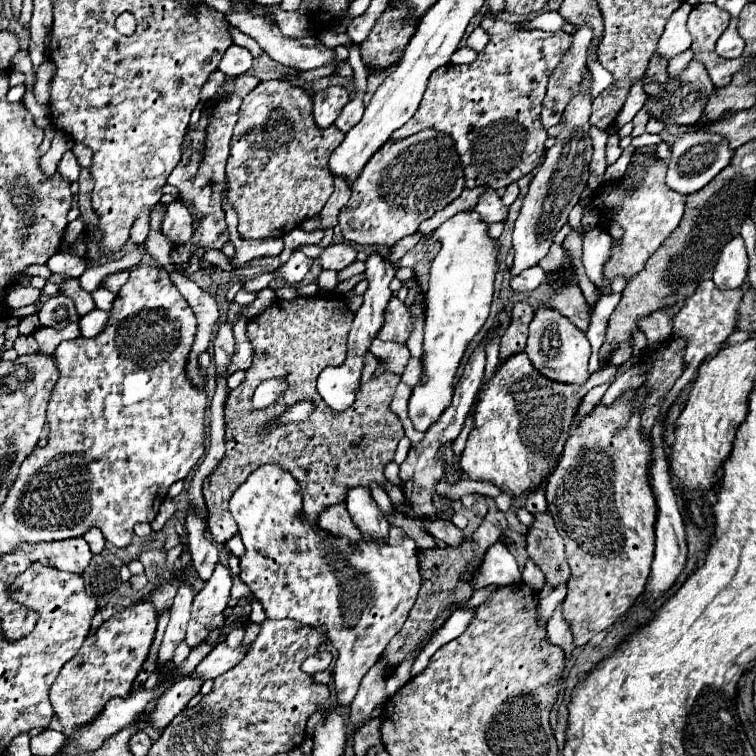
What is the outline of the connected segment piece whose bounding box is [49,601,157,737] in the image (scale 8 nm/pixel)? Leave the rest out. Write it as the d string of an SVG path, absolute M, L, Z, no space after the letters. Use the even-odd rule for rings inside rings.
M149 601L133 603L125 607L121 613L113 615L109 621L105 621L95 635L85 639L85 643L71 657L71 661L63 665L59 677L51 685L49 697L55 715L63 725L65 737L71 737L75 729L91 723L103 711L109 699L127 697L131 693L135 677L139 675L141 665L149 655L155 629L157 629L157 617L153 605ZM103 655L113 655L113 665Z

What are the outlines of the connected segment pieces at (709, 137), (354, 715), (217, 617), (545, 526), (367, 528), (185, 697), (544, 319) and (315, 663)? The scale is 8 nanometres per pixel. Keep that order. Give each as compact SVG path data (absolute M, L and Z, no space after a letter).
M689 131L679 135L679 139L671 147L671 159L667 165L667 185L681 193L689 195L703 189L719 171L723 171L733 159L733 149L729 141L711 131Z
M379 657L379 661L363 677L361 687L349 707L349 725L351 727L365 721L377 705L383 705L387 701L389 695L385 691L385 669L387 669L387 659Z
M221 563L215 565L213 577L207 581L203 591L193 599L191 609L191 621L187 627L187 645L199 647L203 639L207 639L207 633L215 627L223 627L225 623L225 607L229 603L231 595L231 575L229 569Z
M549 513L535 515L535 523L527 533L527 553L545 573L547 583L553 587L559 583L567 585L571 571L563 551L563 537L557 533Z
M355 487L347 491L347 509L363 535L373 537L377 541L387 539L389 523L379 505L373 501L371 491L367 491L367 487Z
M187 675L187 679L177 681L173 687L169 687L161 697L155 713L151 715L149 721L145 721L143 731L151 735L153 741L159 739L161 731L169 725L169 721L179 715L187 703L201 691L205 681L201 681L197 675Z
M539 309L529 325L529 339L525 347L527 357L531 359L533 367L541 373L547 375L551 381L559 383L577 383L583 385L589 379L589 355L591 355L591 345L585 337L583 331L579 331L569 319L565 319L559 311L553 309Z
M321 651L317 655L311 655L303 661L301 665L301 671L305 671L307 675L313 675L313 673L319 673L319 671L325 671L331 663L331 653L329 651Z

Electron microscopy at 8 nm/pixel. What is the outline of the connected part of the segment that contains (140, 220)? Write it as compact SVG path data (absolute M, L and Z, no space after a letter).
M145 209L133 223L131 227L131 241L135 245L141 245L147 237L147 231L149 231L149 217L151 217L151 209Z

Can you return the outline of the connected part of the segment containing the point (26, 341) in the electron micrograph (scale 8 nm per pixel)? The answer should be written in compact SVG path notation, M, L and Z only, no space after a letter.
M19 335L17 341L15 341L15 351L19 355L33 355L39 351L37 343L35 343L35 337L33 335Z

